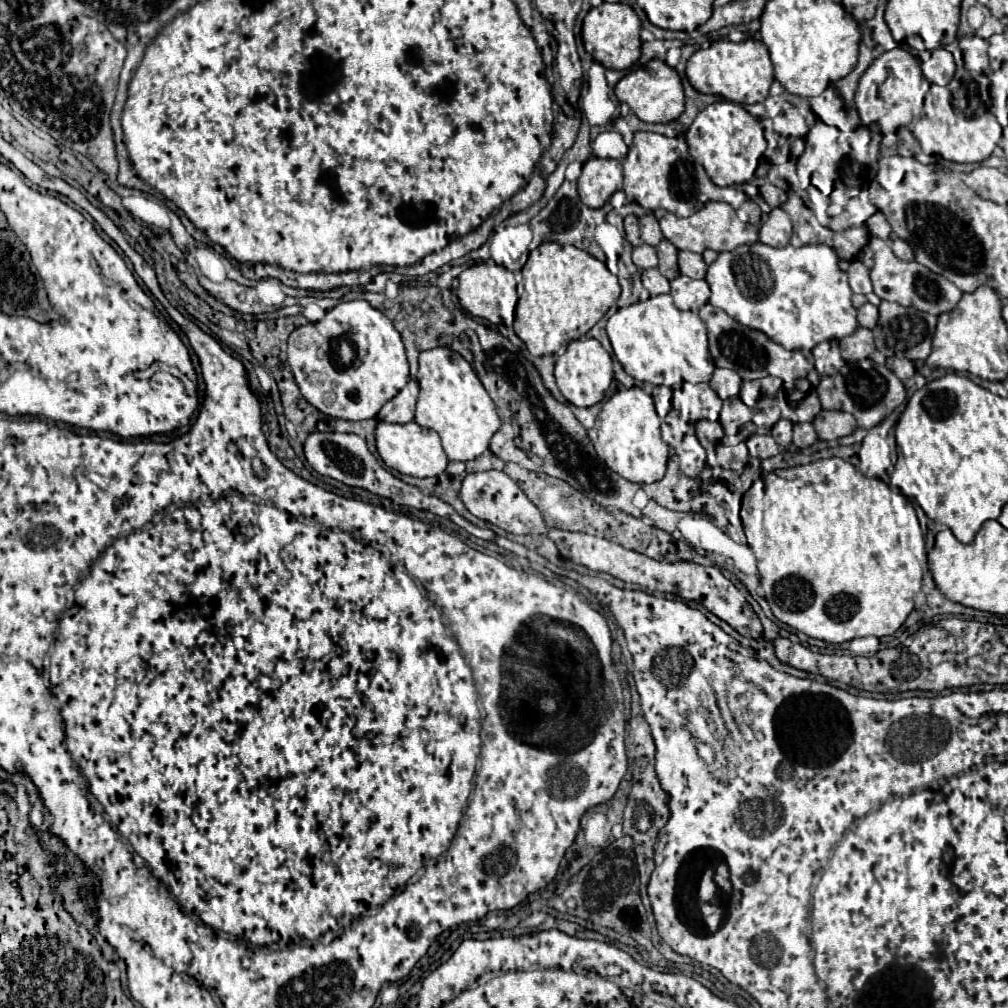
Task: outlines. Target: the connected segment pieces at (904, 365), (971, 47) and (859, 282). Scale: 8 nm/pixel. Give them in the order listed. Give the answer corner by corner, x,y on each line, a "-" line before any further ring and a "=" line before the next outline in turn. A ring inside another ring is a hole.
888,358
888,360
886,360
886,366
888,366
900,380
908,380
908,378
912,378
912,376
916,374
914,364
912,364
910,360
906,360
906,358
=
964,36
960,40
960,50
964,56
964,64
966,64
966,68
970,68
970,72
982,72
982,74
990,72
986,40
982,40
978,36
=
854,260
848,268
848,284
854,294
870,294
872,292
872,280
870,280
870,270
860,262

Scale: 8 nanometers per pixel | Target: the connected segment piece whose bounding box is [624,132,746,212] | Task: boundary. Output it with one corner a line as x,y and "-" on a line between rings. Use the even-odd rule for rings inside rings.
636,132
624,159
624,192
630,202
638,202
646,210
664,208
668,212
674,212
674,200
684,204
690,212
710,200
724,200
732,208
738,208
746,200
738,196
736,188
720,188
708,178
706,170
690,156
685,134
671,138
654,132

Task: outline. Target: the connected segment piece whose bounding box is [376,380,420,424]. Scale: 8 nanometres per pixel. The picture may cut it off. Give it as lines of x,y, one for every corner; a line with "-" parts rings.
410,380
390,402
386,402
382,406
382,410
378,412
378,420
384,422
398,422
398,424
406,424
414,420
414,406
416,406
416,398
418,398
420,386
416,380

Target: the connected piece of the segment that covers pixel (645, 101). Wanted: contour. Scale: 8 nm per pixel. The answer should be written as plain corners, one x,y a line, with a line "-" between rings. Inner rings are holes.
650,60
648,64
632,70
616,84
614,92
616,98
626,102
642,122
672,122
684,112
684,90
680,76
662,60

